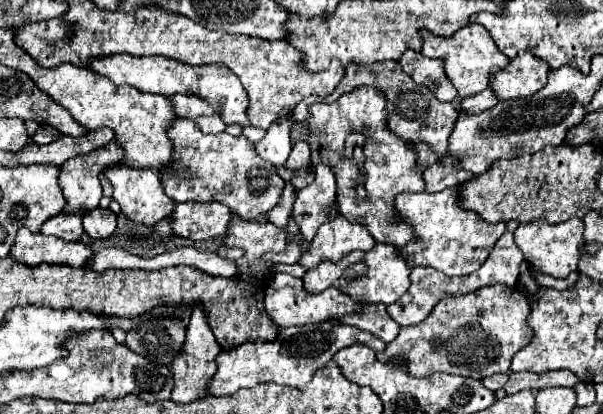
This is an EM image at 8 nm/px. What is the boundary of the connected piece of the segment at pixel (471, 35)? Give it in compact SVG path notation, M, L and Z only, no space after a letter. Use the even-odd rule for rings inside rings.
M468 24L448 38L436 36L428 30L422 30L422 50L420 50L420 54L426 56L426 58L438 58L438 60L444 62L444 72L446 72L448 80L454 84L454 88L458 90L460 98L474 96L474 94L486 90L490 68L506 66L508 60L510 60L494 46L494 40L490 38L488 30L480 24Z

